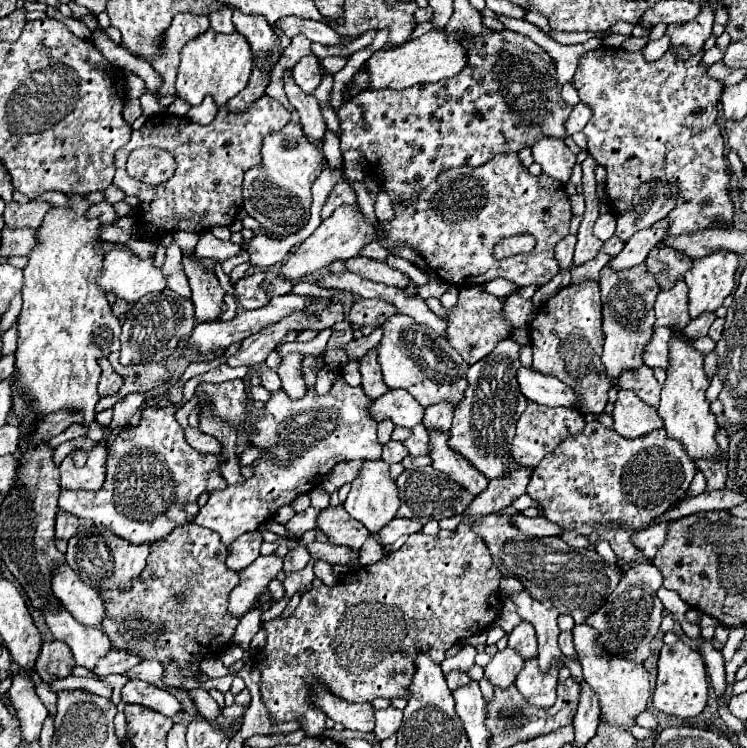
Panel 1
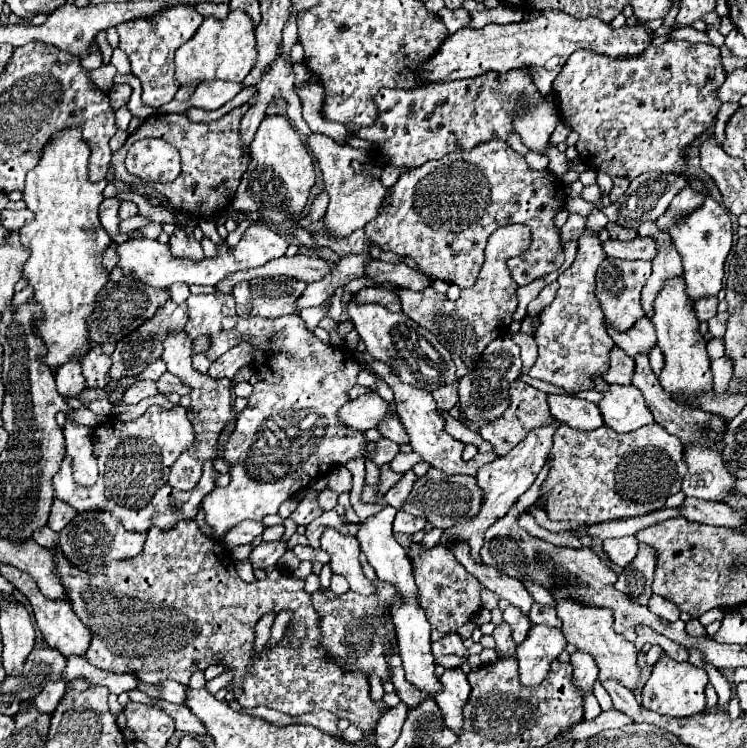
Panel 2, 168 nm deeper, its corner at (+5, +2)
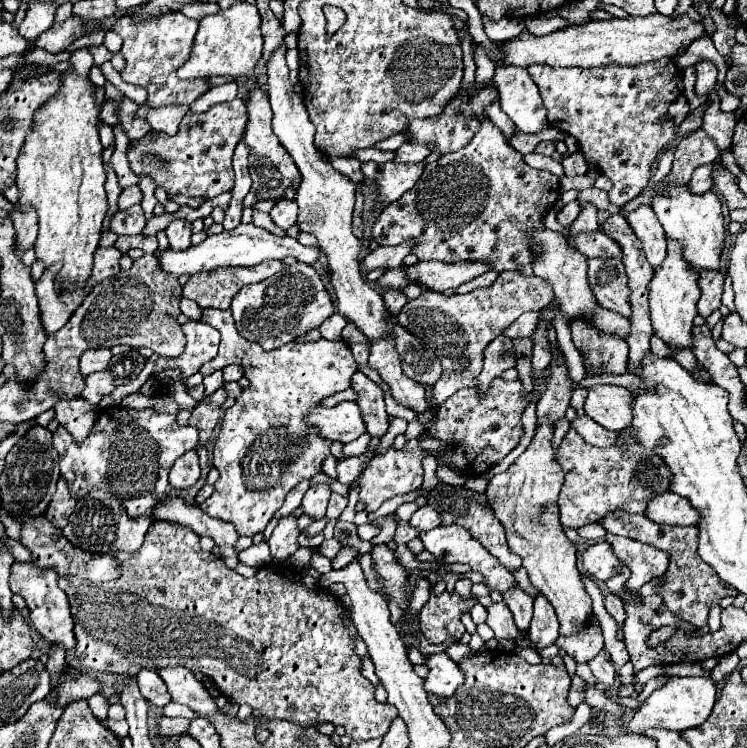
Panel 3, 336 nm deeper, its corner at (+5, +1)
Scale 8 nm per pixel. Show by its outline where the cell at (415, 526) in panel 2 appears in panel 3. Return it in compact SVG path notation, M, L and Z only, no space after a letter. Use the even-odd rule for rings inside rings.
M426 505L426 507L420 507L412 519L410 519L410 525L418 531L430 531L434 527L438 527L442 523L442 515L432 507L432 505Z

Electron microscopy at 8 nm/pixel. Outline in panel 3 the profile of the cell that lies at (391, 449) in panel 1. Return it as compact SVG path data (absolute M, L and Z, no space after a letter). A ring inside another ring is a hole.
M364 455L338 461L338 467L336 467L336 471L338 471L338 481L350 485L350 483L358 477L358 473L362 471L362 465L364 465L366 461L368 461L368 457L364 457Z

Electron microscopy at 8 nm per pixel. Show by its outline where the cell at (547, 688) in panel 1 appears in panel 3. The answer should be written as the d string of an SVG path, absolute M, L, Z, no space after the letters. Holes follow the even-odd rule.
M540 593L536 595L536 601L534 601L534 617L530 621L528 635L536 645L536 649L552 645L558 639L558 619L554 613L554 607Z

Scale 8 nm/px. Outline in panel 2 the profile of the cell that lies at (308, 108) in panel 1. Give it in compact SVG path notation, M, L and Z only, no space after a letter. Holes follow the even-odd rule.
M314 132L308 134L308 148L320 164L320 170L324 176L324 188L330 194L330 204L328 204L328 210L324 216L324 232L328 232L330 236L336 236L336 238L346 238L354 230L364 228L364 224L368 224L378 214L378 208L380 208L384 196L388 194L388 188L380 186L376 178L372 178L366 173L352 172L351 161L357 160L365 163L370 155L370 151L367 149L342 146L342 144L336 144L332 138L328 138L324 134L314 134Z

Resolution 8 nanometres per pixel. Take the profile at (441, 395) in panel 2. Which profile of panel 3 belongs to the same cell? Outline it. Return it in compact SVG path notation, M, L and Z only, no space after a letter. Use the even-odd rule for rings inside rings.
M502 271L500 277L488 289L478 289L466 295L442 295L434 291L422 293L418 299L406 303L396 317L398 323L420 337L428 349L432 349L442 363L442 377L432 387L434 405L442 405L458 389L476 387L476 377L482 371L484 347L506 327L510 327L526 311L542 311L554 299L550 283L536 275L522 275L514 271Z

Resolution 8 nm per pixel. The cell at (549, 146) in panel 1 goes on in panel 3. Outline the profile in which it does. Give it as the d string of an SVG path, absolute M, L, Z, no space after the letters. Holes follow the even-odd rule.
M496 63L494 85L500 95L498 103L502 111L520 131L538 133L548 125L538 87L526 69L508 63Z

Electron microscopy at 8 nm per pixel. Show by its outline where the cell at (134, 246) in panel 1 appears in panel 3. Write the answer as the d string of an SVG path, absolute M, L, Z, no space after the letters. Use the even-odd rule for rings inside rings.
M132 185L132 187L128 187L128 189L122 191L122 195L118 199L118 207L120 209L128 209L134 203L140 203L140 201L142 201L142 191L140 191L138 185Z

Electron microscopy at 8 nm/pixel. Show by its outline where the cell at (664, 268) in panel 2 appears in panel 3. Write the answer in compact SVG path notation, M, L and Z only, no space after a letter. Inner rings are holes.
M640 205L636 211L626 215L626 221L632 227L634 235L642 241L642 249L646 253L648 263L652 267L660 267L662 259L666 257L666 237L652 207Z

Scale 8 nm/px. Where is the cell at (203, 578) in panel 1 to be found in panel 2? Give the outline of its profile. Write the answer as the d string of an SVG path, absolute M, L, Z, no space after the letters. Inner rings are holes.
M182 520L172 530L148 530L148 538L138 558L112 562L104 570L74 570L74 566L70 566L66 558L62 558L60 550L56 564L58 574L62 574L62 582L66 582L72 608L92 634L92 644L86 652L86 658L96 668L114 672L134 670L138 672L142 682L154 686L166 680L174 680L186 686L196 670L206 670L210 664L224 662L234 670L234 680L226 688L232 692L240 688L242 694L236 694L236 702L246 708L268 706L290 716L300 716L314 710L330 710L338 718L346 718L350 724L358 726L362 732L374 728L382 714L378 704L370 700L368 678L360 672L340 670L340 666L332 660L326 660L324 652L318 648L318 614L312 608L310 594L304 590L304 580L294 578L290 572L274 568L264 580L244 582L238 576L234 560L226 546L222 546L220 540L214 538L212 542L212 536L202 534L196 520ZM272 610L294 612L294 618L290 620L290 626L286 630L286 638L294 638L292 642L286 642L286 638L282 638L270 652L264 650L260 658L252 658L254 624L260 616Z

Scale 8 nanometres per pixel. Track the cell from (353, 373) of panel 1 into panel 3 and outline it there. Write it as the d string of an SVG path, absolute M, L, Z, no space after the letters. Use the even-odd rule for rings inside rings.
M360 371L350 381L352 389L358 393L356 403L362 411L366 433L370 433L372 437L382 437L388 431L388 413L384 407L382 389Z

